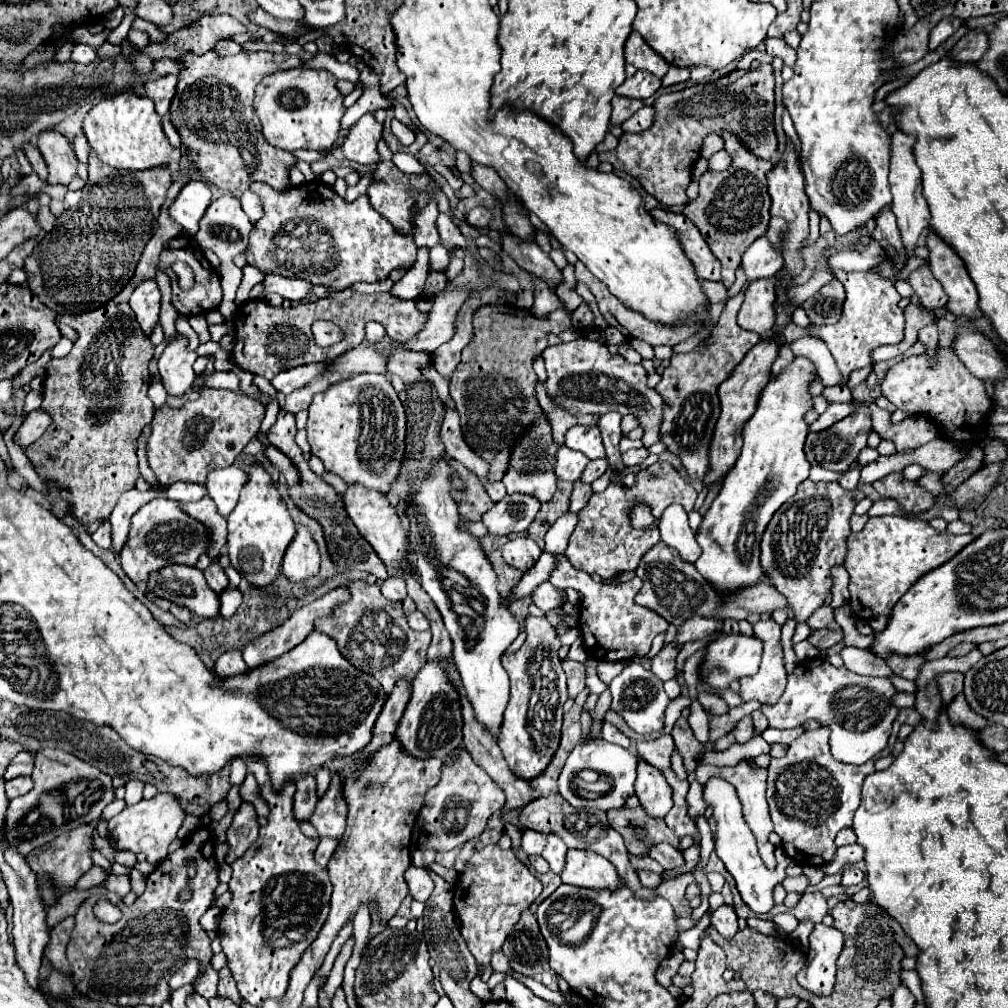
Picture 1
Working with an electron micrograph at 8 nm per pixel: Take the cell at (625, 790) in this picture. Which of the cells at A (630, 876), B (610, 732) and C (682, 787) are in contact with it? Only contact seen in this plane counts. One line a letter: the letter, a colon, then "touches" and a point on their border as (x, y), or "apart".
A: touches (579, 807)
B: touches (614, 743)
C: apart

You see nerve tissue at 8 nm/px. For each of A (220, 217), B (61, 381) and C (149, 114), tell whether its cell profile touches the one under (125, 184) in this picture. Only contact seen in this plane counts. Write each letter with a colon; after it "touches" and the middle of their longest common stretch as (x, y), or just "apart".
A: apart
B: touches (110, 299)
C: touches (125, 169)

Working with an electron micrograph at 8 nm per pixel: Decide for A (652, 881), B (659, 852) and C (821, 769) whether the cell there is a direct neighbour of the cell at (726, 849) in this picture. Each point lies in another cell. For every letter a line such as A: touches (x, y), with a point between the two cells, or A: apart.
A: apart
B: apart
C: touches (786, 853)

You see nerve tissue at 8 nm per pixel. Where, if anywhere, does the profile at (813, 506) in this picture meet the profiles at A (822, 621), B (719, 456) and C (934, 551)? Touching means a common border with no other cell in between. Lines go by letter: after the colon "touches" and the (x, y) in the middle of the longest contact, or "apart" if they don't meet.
A: touches (813, 612)
B: apart
C: touches (846, 550)

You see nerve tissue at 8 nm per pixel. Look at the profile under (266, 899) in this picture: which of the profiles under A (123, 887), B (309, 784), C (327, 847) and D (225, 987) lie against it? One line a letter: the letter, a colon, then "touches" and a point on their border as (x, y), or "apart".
A: apart
B: touches (293, 803)
C: touches (314, 857)
D: touches (235, 981)

